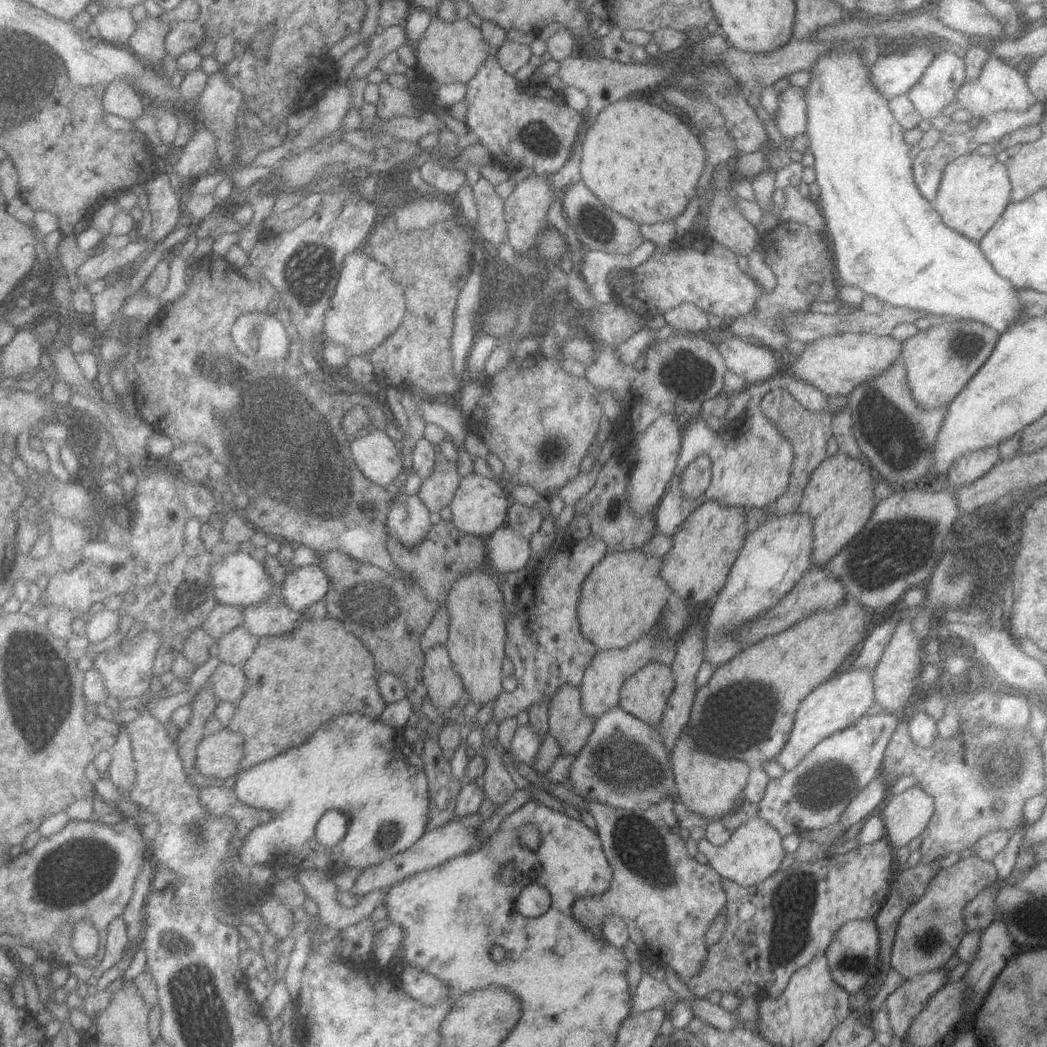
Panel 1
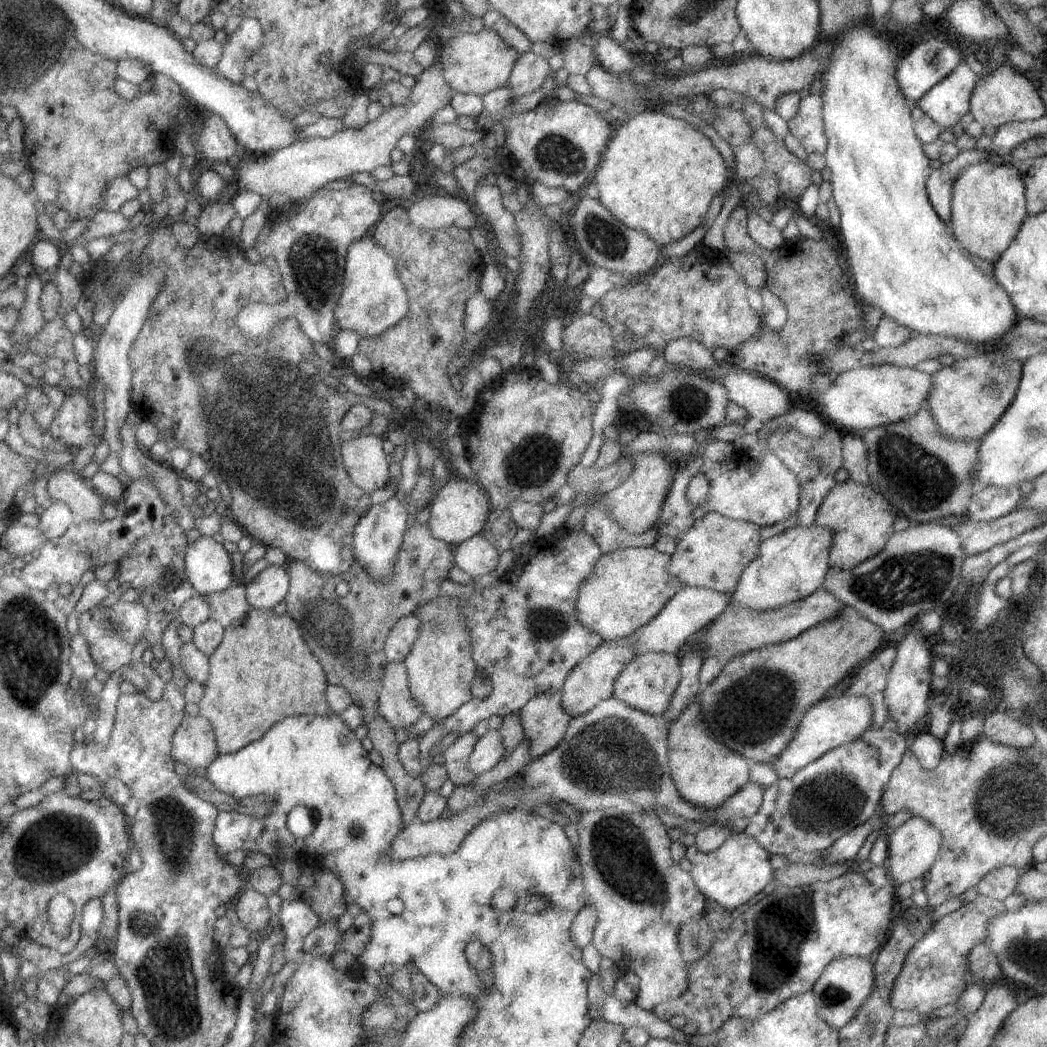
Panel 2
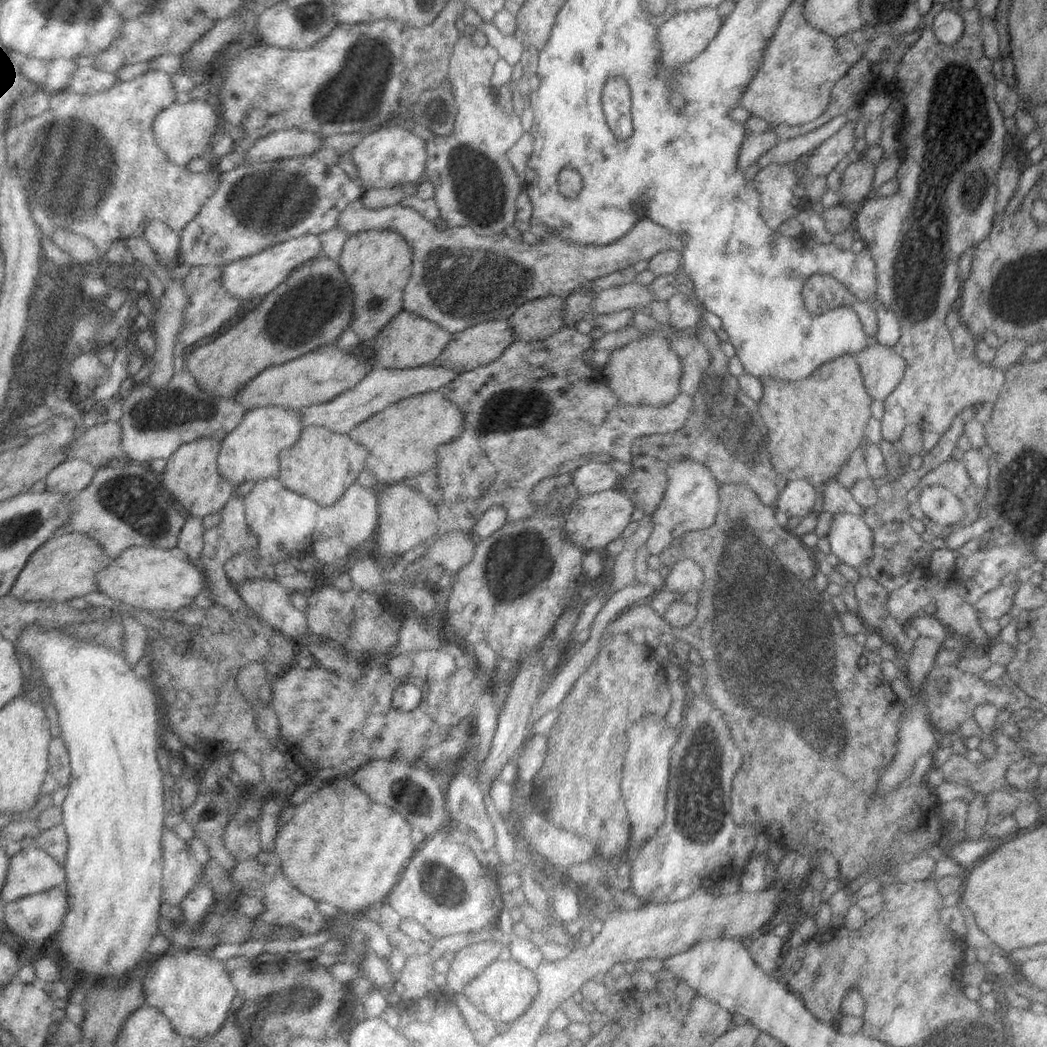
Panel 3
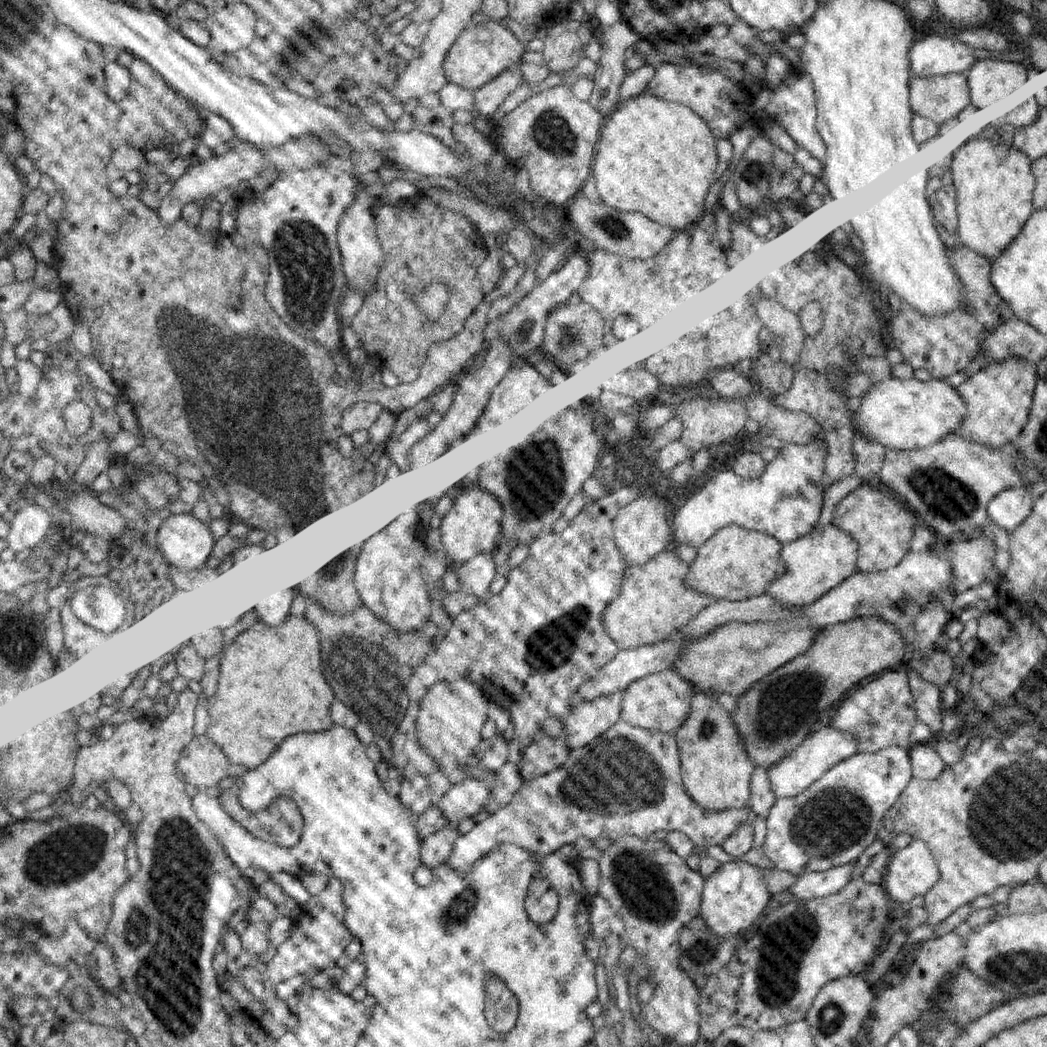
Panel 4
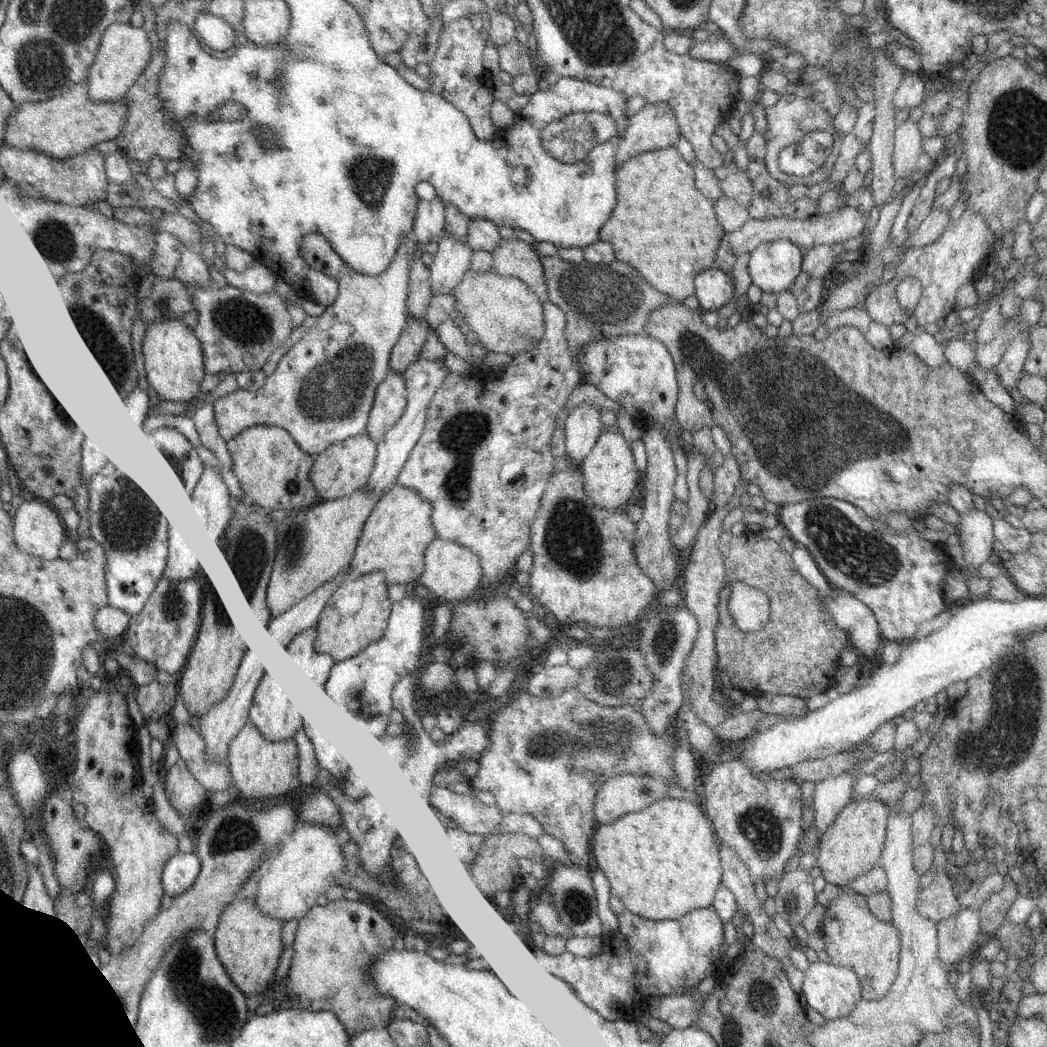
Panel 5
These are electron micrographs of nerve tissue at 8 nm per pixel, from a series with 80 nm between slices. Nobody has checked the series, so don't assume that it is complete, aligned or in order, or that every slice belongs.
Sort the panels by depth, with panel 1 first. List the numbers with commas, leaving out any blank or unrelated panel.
1, 2, 3, 4, 5

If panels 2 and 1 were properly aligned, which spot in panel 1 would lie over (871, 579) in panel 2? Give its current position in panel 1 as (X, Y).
(860, 555)

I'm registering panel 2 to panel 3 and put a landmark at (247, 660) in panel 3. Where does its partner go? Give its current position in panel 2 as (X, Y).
(782, 340)

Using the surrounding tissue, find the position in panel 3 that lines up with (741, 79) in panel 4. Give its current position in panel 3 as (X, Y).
(235, 914)

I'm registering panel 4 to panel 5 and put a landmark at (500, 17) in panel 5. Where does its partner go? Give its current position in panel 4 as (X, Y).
(244, 953)

